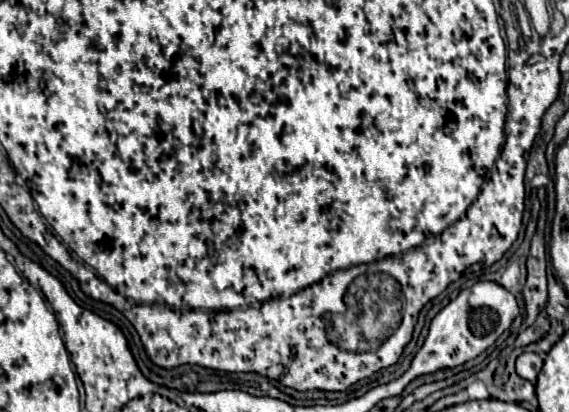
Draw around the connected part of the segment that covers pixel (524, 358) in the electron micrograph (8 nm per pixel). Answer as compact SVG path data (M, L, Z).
M522 354L516 360L516 372L518 372L518 376L522 376L534 384L542 364L544 364L544 360L538 354Z

